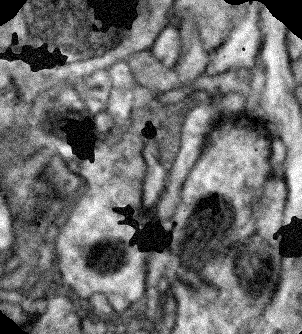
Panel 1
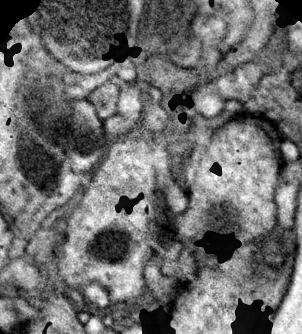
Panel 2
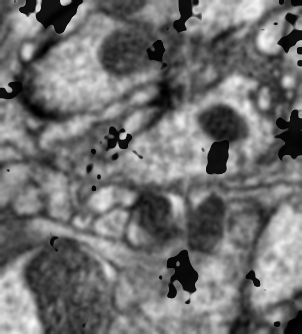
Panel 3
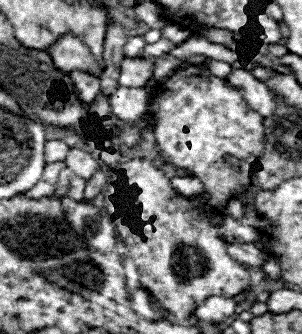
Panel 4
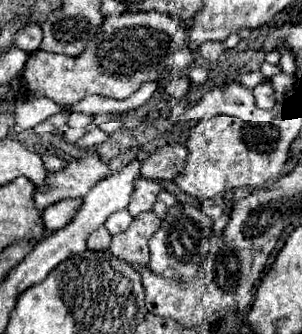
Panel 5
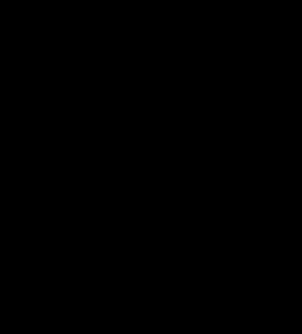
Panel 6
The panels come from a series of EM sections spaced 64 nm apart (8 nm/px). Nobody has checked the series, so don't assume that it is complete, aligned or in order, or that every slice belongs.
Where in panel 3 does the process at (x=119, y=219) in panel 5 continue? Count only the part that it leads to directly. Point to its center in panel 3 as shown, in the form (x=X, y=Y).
(x=81, y=221)

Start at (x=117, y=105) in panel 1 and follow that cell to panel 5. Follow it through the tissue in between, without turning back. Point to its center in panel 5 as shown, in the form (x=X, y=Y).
(x=144, y=197)

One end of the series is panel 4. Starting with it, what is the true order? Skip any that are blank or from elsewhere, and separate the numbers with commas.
4, 2, 3, 1, 5

